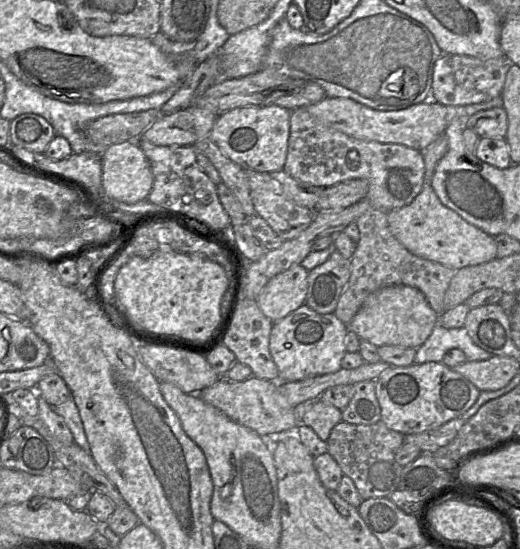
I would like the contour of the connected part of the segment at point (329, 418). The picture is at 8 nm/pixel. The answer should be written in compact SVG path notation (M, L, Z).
M320 399L306 405L301 424L310 427L323 441L327 441L332 428L342 421L342 411Z

